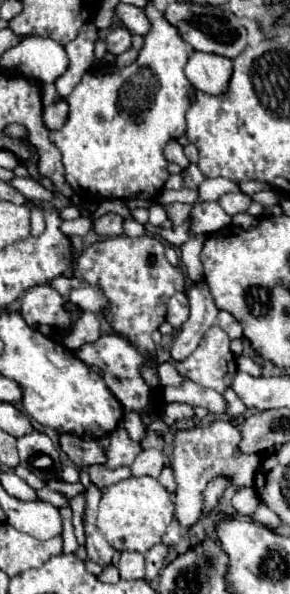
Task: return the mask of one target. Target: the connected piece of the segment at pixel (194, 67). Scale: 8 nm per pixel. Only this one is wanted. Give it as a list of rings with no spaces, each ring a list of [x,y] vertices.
[[[194,51],[188,57],[184,73],[196,89],[210,95],[220,95],[228,87],[232,75],[232,61],[228,57],[220,57],[214,53]]]

